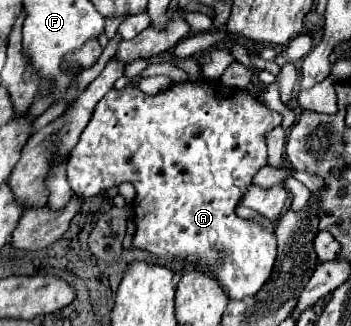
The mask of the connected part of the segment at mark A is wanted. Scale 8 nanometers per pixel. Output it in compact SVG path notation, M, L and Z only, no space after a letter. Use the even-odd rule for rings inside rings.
M185 80L153 96L129 84L123 90L111 90L95 106L93 118L67 160L67 182L71 190L83 198L131 182L137 190L133 200L137 224L133 246L153 252L159 258L179 258L187 264L195 264L213 274L229 298L241 300L257 294L269 280L277 256L277 240L273 232L259 222L239 218L235 206L253 176L267 166L265 134L281 122L283 116L265 106L255 94L223 88L219 80Z

